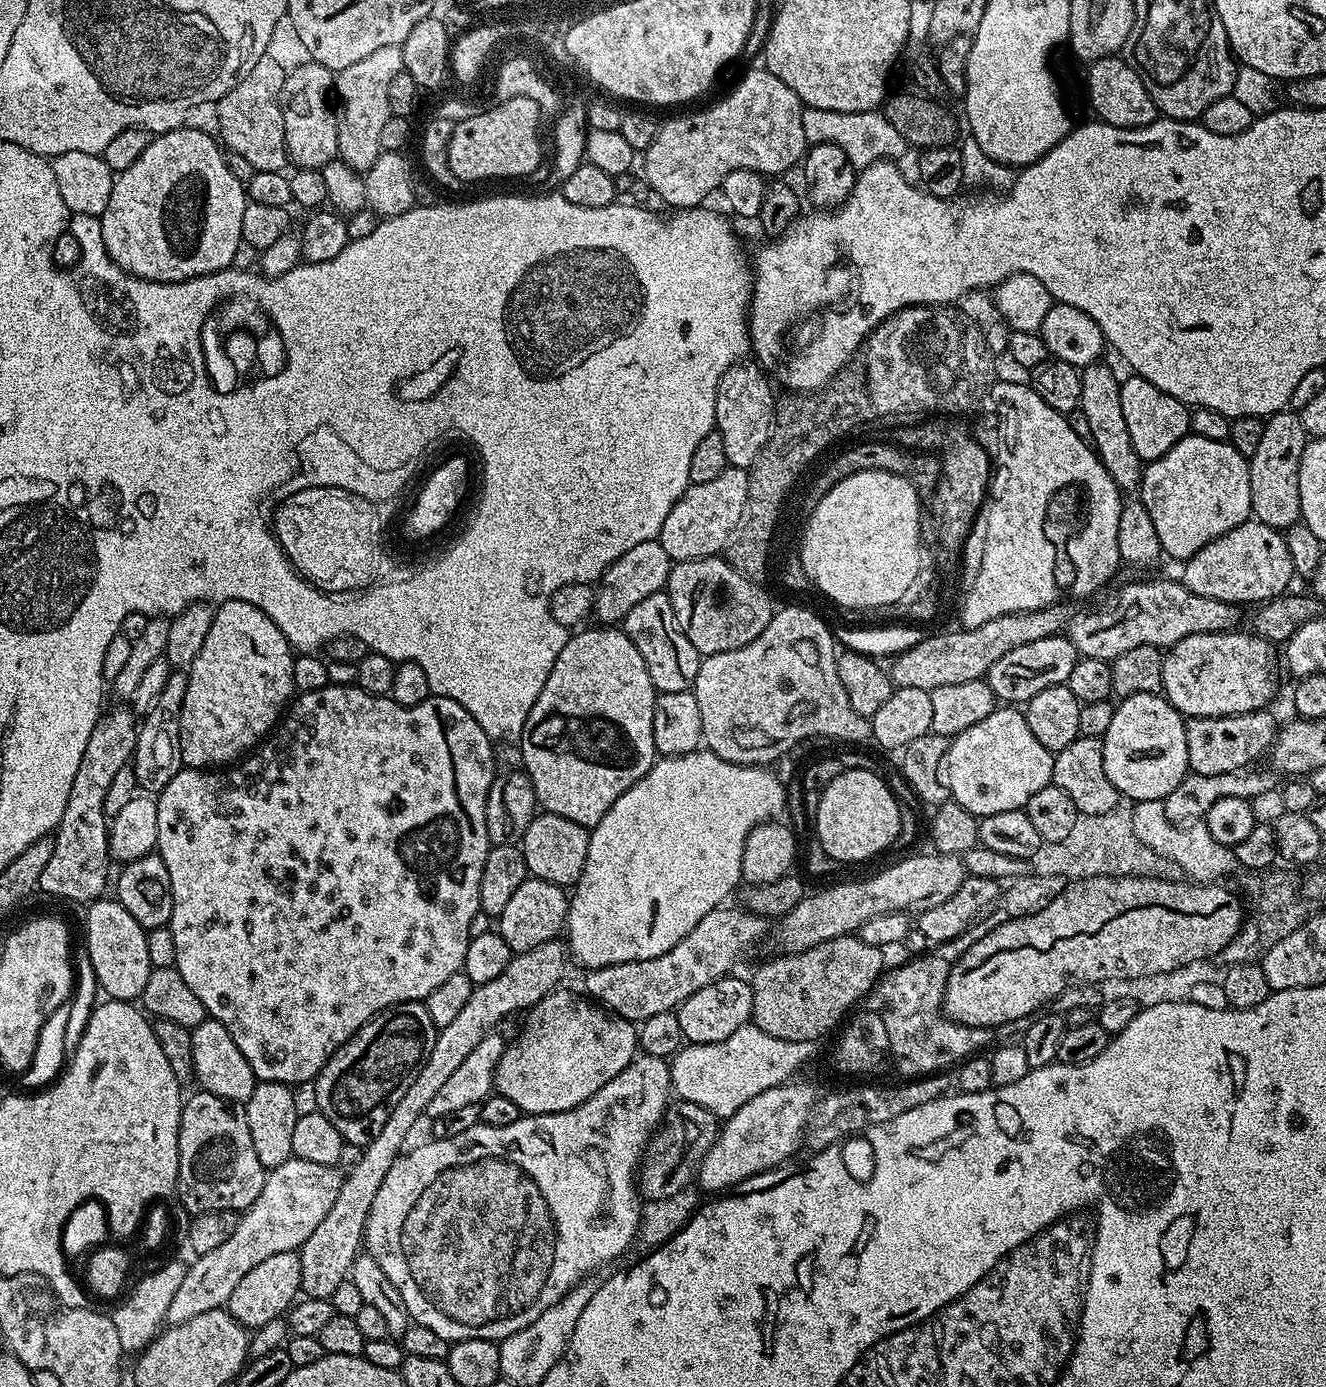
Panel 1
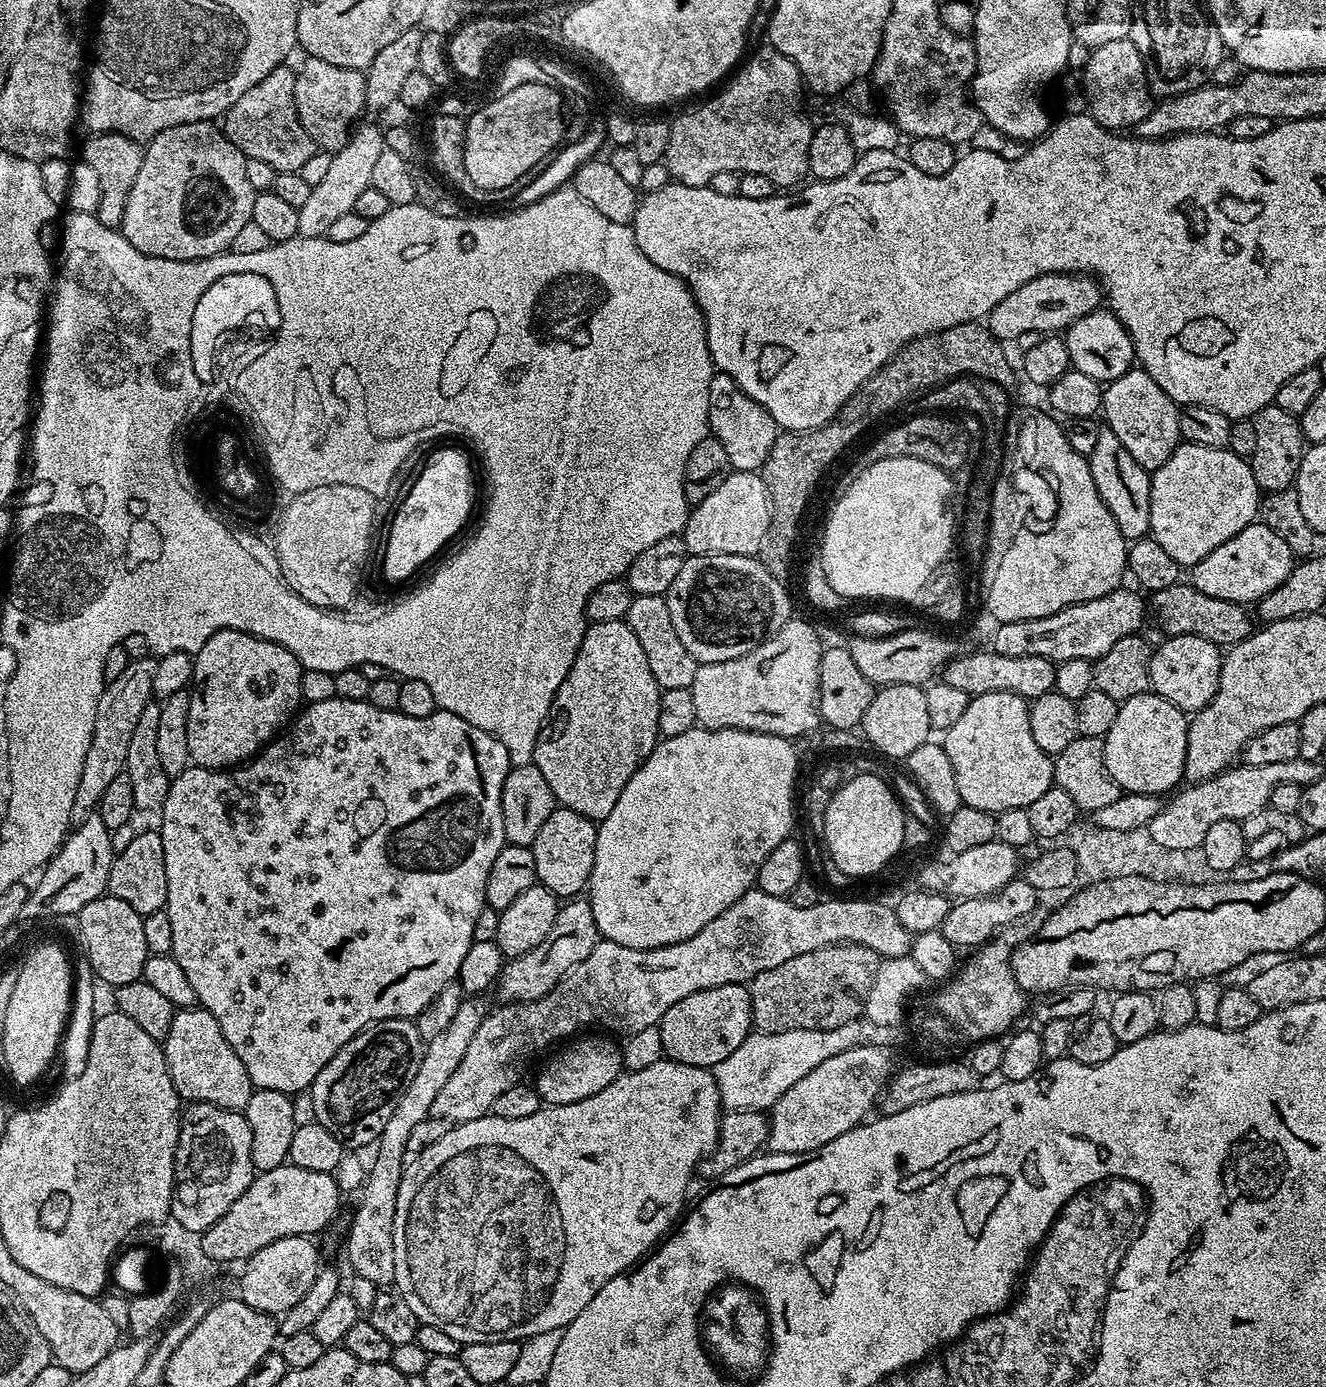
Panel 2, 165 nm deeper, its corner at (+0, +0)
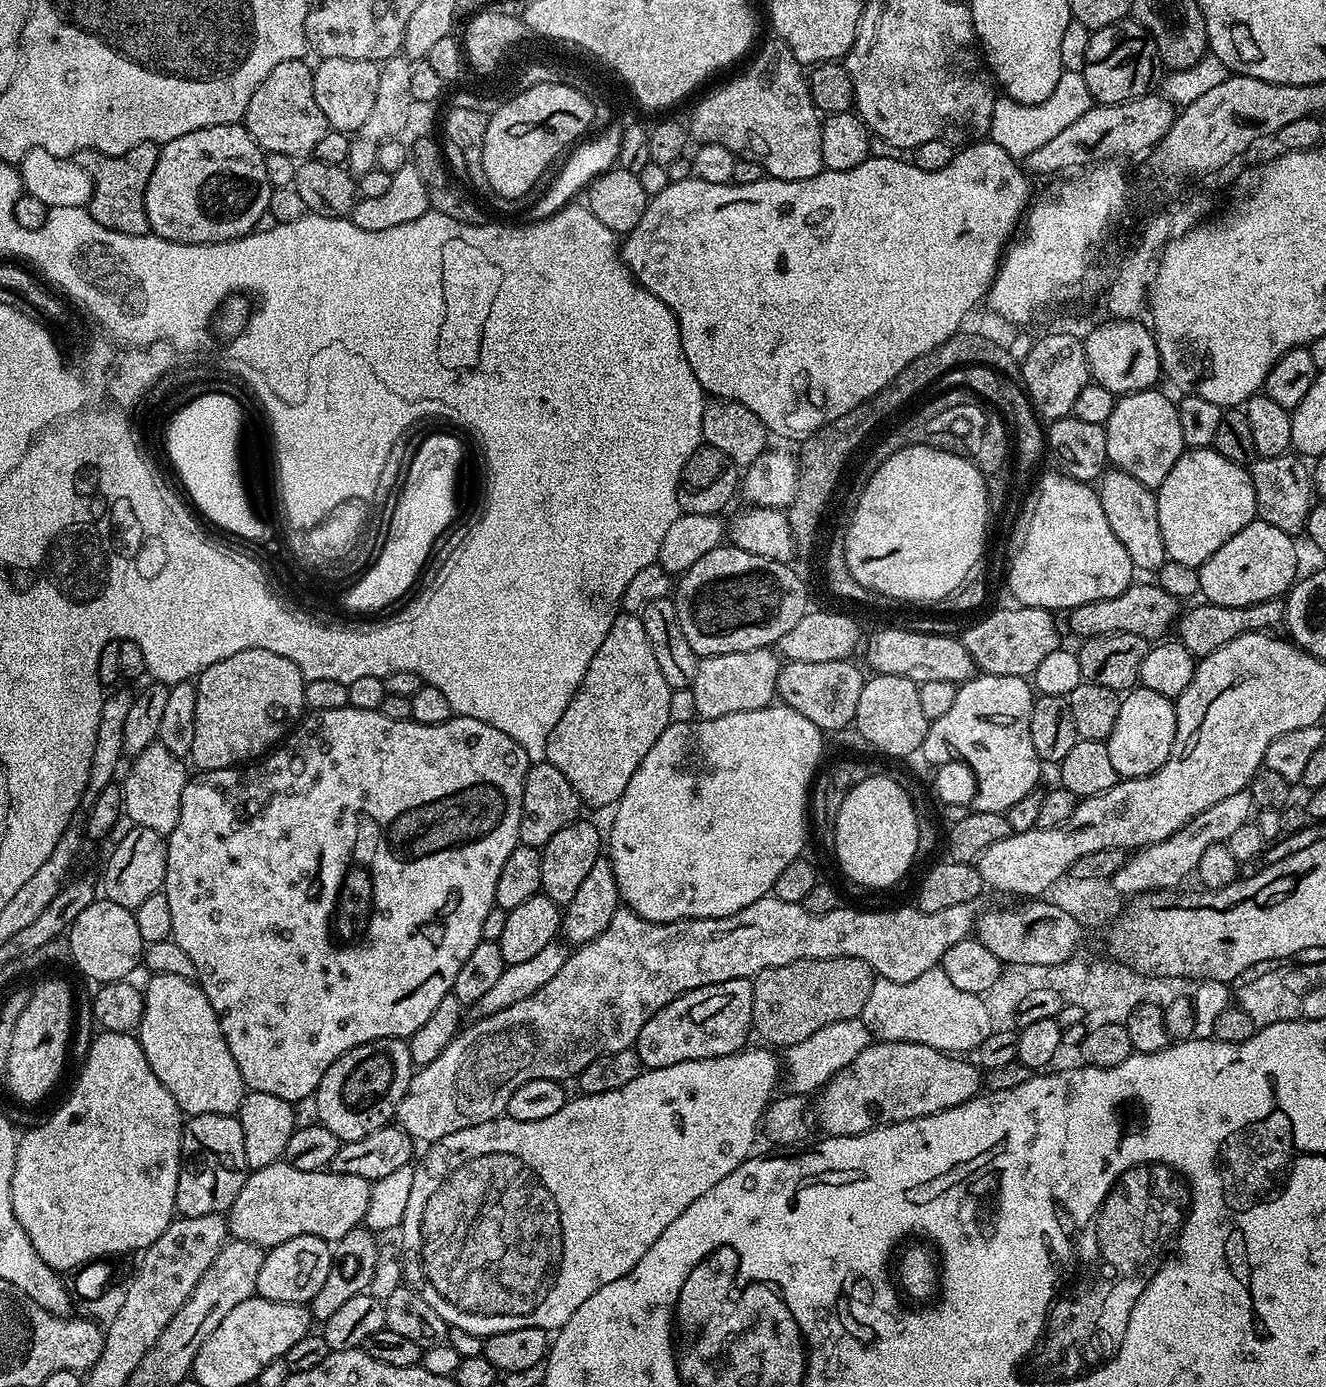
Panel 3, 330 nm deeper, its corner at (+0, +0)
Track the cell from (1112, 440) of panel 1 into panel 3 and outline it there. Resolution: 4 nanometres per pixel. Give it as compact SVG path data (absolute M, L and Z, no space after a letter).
M1119 470L1105 471L1098 480L1098 491L1106 522L1110 522L1114 538L1122 542L1133 569L1140 571L1141 568L1144 572L1159 573L1160 568L1168 560L1168 551L1166 542L1162 542L1162 526L1158 526L1158 502L1155 491L1138 482L1138 478L1130 478L1130 474Z

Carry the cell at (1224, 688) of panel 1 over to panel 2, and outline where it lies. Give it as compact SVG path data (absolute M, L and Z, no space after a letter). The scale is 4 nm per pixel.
M1194 634L1169 636L1153 647L1150 658L1150 688L1185 714L1195 714L1214 698L1220 685L1221 645Z

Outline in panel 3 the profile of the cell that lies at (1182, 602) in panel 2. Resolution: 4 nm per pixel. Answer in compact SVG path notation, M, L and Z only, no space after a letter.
M1133 582L1128 585L1128 589L1114 598L1102 598L1094 602L1086 602L1082 606L1071 609L1067 613L1068 628L1074 635L1080 636L1079 639L1081 641L1086 641L1102 634L1138 634L1143 640L1160 642L1171 633L1168 632L1171 628L1173 631L1181 612L1181 601L1176 600L1170 594L1166 594L1166 590L1162 590L1159 583L1139 584L1139 582Z

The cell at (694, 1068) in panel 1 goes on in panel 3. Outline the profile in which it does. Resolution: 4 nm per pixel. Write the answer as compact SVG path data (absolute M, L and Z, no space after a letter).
M857 1018L830 1022L830 1026L822 1026L822 1030L810 1034L810 1038L787 1048L785 1056L788 1057L783 1057L782 1060L786 1069L786 1084L788 1080L792 1087L789 1089L798 1096L819 1093L842 1069L850 1066L850 1062L854 1062L854 1058L858 1058L858 1054L862 1054L862 1050L866 1050L869 1043L870 1033L863 1020Z

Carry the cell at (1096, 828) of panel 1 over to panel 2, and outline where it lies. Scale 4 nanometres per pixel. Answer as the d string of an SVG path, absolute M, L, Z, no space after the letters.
M1089 826L1076 844L1071 845L1076 855L1076 865L1080 876L1088 882L1113 880L1123 876L1145 876L1148 880L1162 881L1171 884L1202 885L1211 883L1216 876L1206 852L1200 847L1188 850L1170 850L1154 841L1147 827L1134 830L1117 828L1097 828Z

